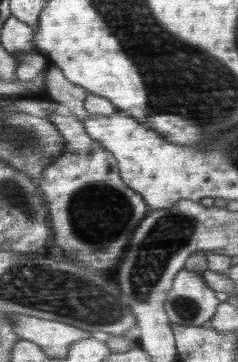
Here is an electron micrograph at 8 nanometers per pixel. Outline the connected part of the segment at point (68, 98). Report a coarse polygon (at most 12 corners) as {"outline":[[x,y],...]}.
{"outline":[[49,64],[44,80],[52,100],[64,104],[82,121],[91,114],[84,105],[90,92],[69,82]]}

